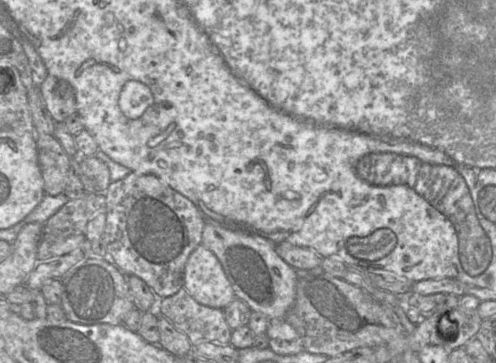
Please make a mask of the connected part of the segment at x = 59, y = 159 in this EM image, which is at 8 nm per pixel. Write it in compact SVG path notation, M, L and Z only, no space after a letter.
M54 135L35 136L45 193L51 196L64 193L70 156Z

